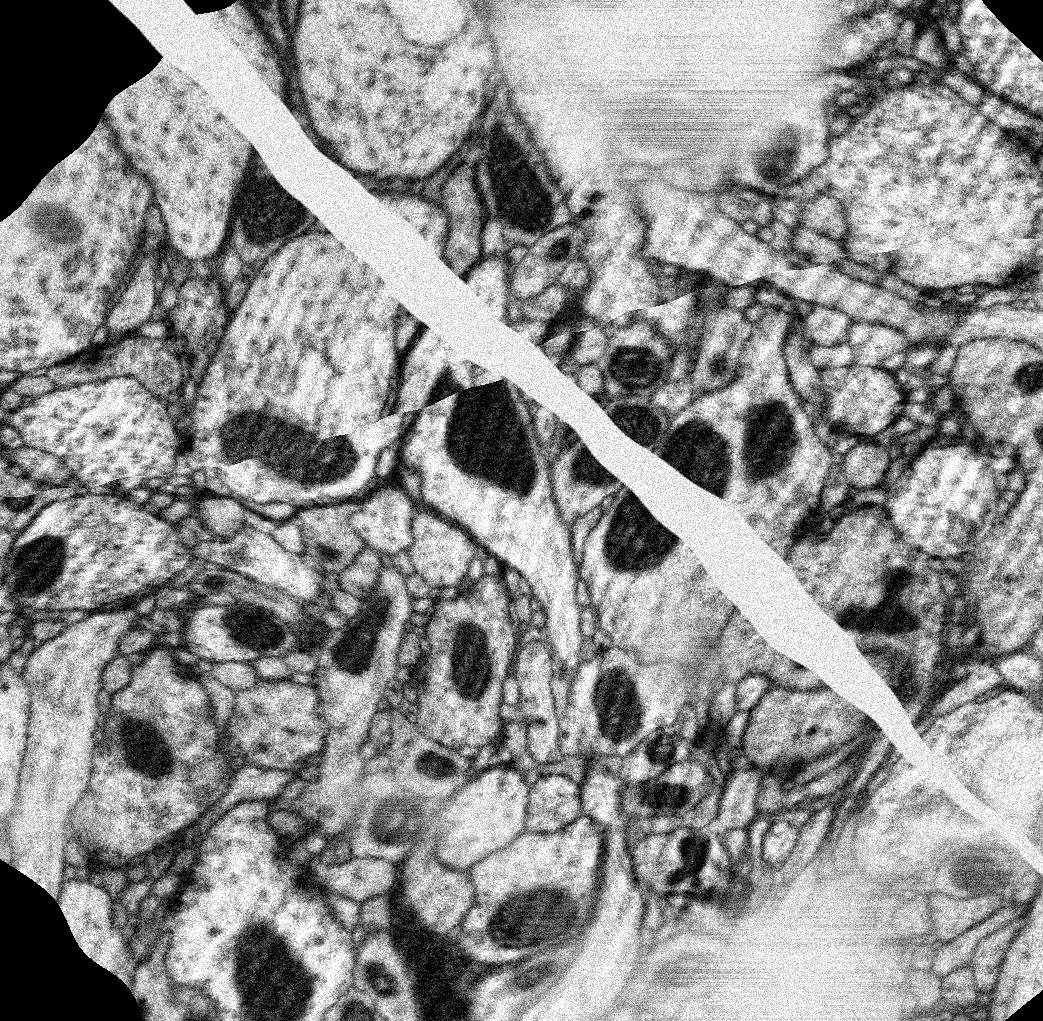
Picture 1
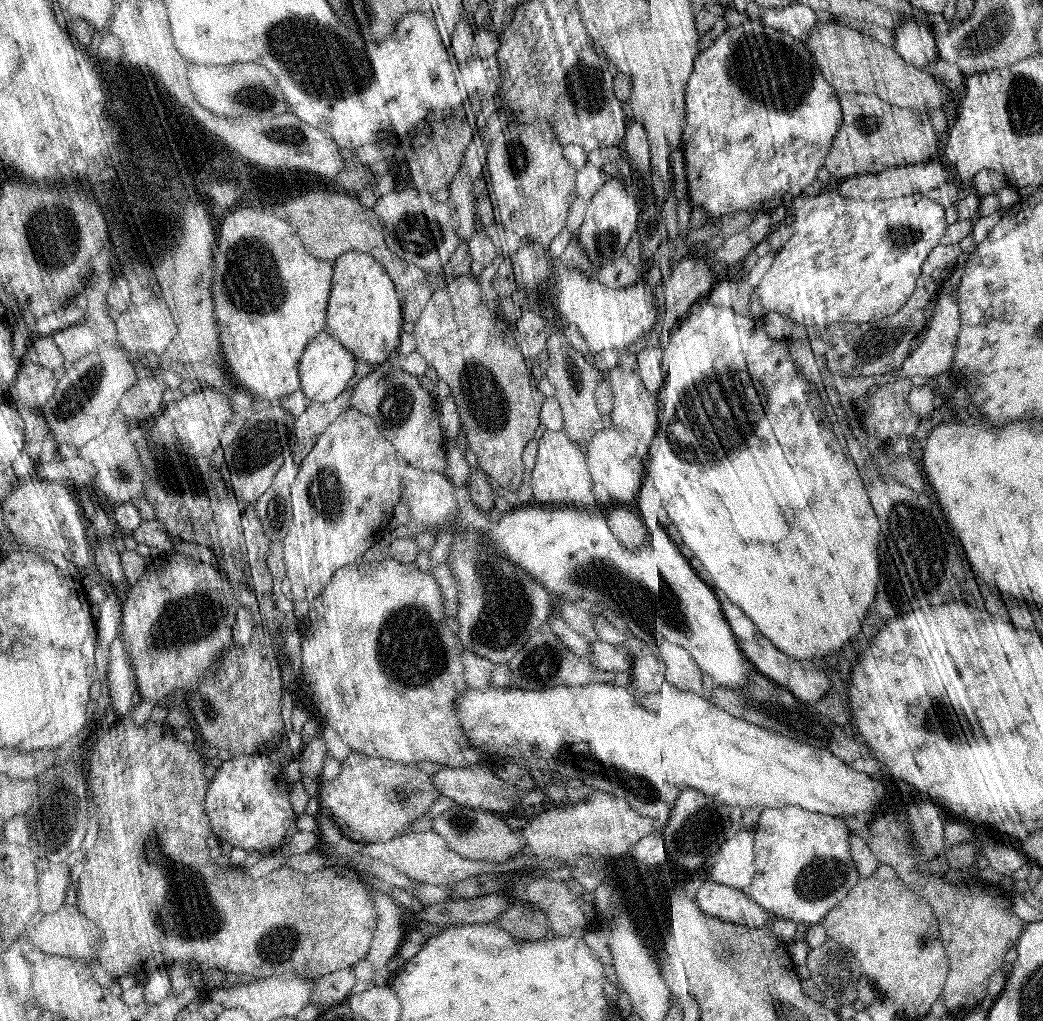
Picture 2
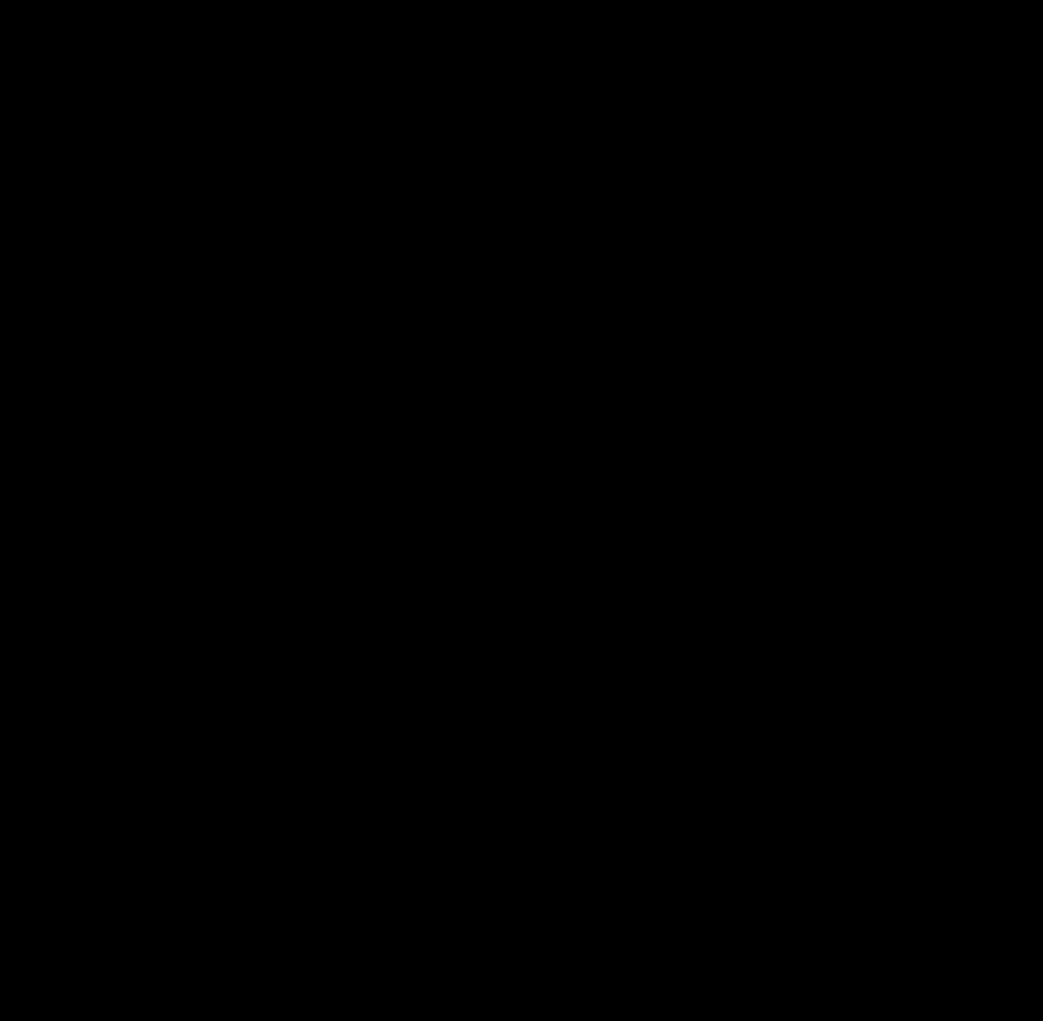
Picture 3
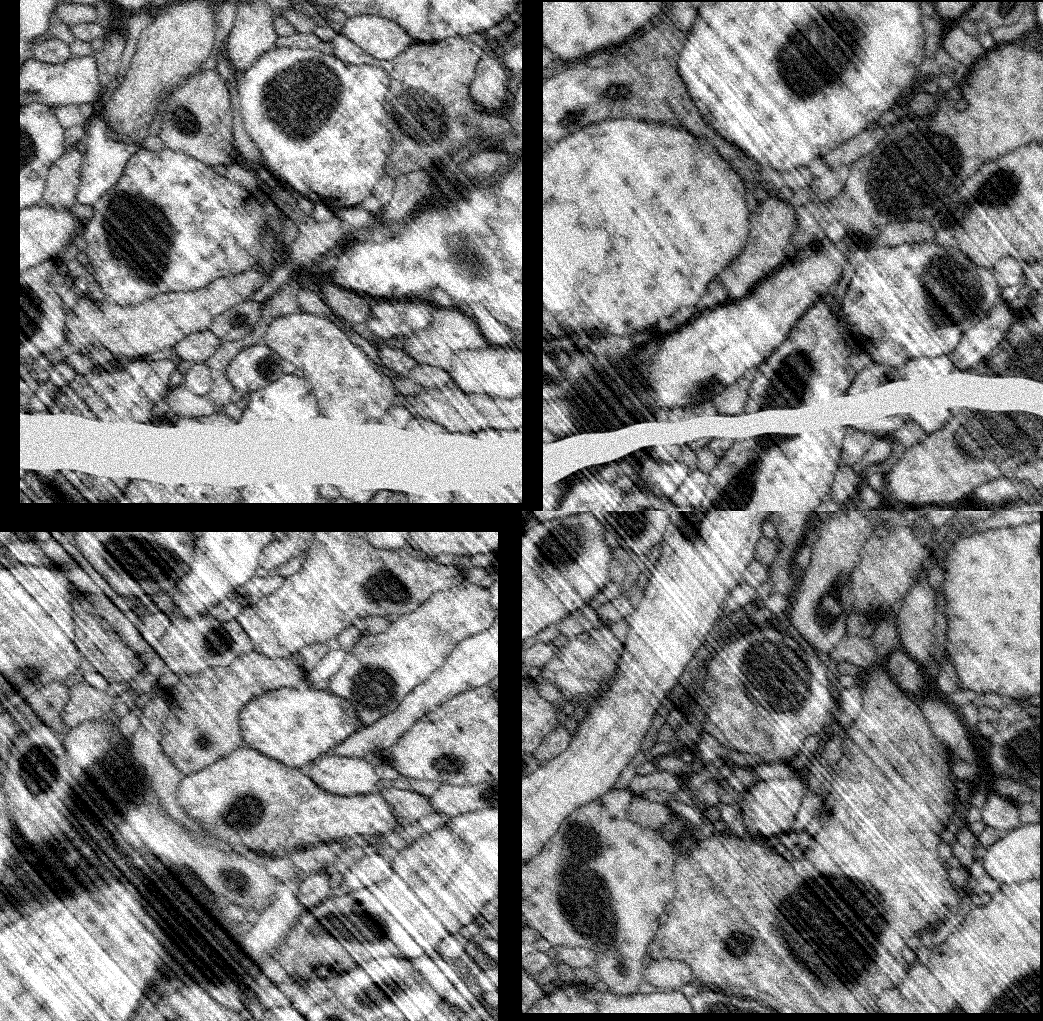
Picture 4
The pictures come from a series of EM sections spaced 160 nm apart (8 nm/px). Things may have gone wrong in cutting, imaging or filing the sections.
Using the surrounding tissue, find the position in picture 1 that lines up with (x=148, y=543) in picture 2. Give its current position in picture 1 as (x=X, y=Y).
(x=787, y=804)

